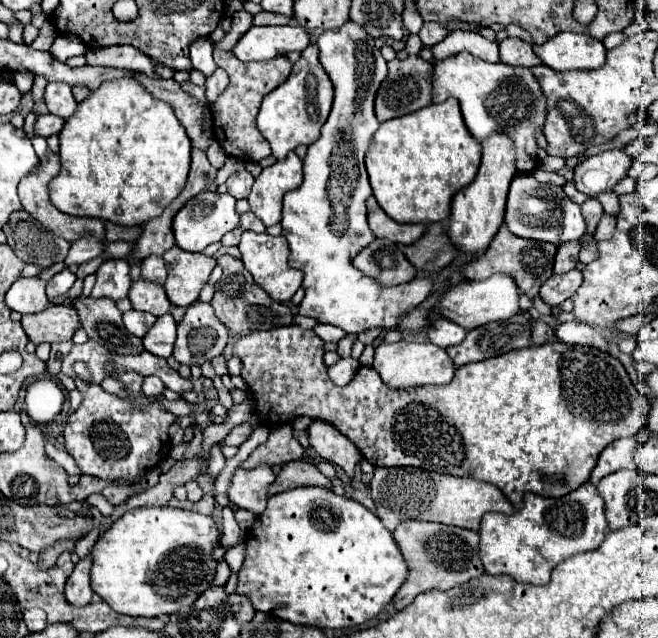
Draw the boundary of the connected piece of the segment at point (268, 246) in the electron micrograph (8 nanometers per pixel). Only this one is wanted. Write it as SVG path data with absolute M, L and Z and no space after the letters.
M244 231L242 233L242 239L240 239L240 245L238 245L240 253L242 253L242 263L244 267L252 273L254 281L276 301L284 303L284 301L290 301L292 295L298 291L298 287L302 285L302 279L304 279L304 273L300 269L292 269L288 265L288 243L286 243L286 237L278 235L278 237L272 237L268 233L254 233L254 231Z

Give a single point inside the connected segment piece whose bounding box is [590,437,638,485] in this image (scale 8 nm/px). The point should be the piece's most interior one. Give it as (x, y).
(618, 455)

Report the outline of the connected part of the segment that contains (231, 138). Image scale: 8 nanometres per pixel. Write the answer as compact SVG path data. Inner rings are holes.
M214 49L214 61L230 75L230 85L222 91L222 95L216 101L210 103L214 139L222 145L224 153L230 157L238 157L244 161L260 161L264 157L270 157L272 151L268 141L262 137L262 133L256 127L256 115L262 97L286 81L286 77L292 71L292 63L284 55L264 63L262 61L242 63L232 51L220 51L220 49Z

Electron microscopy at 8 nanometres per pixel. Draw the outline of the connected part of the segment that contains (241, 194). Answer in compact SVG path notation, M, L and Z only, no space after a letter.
M242 169L242 171L236 171L228 181L226 181L226 187L228 187L228 193L236 199L248 199L250 195L250 189L252 189L252 183L254 183L254 177Z

